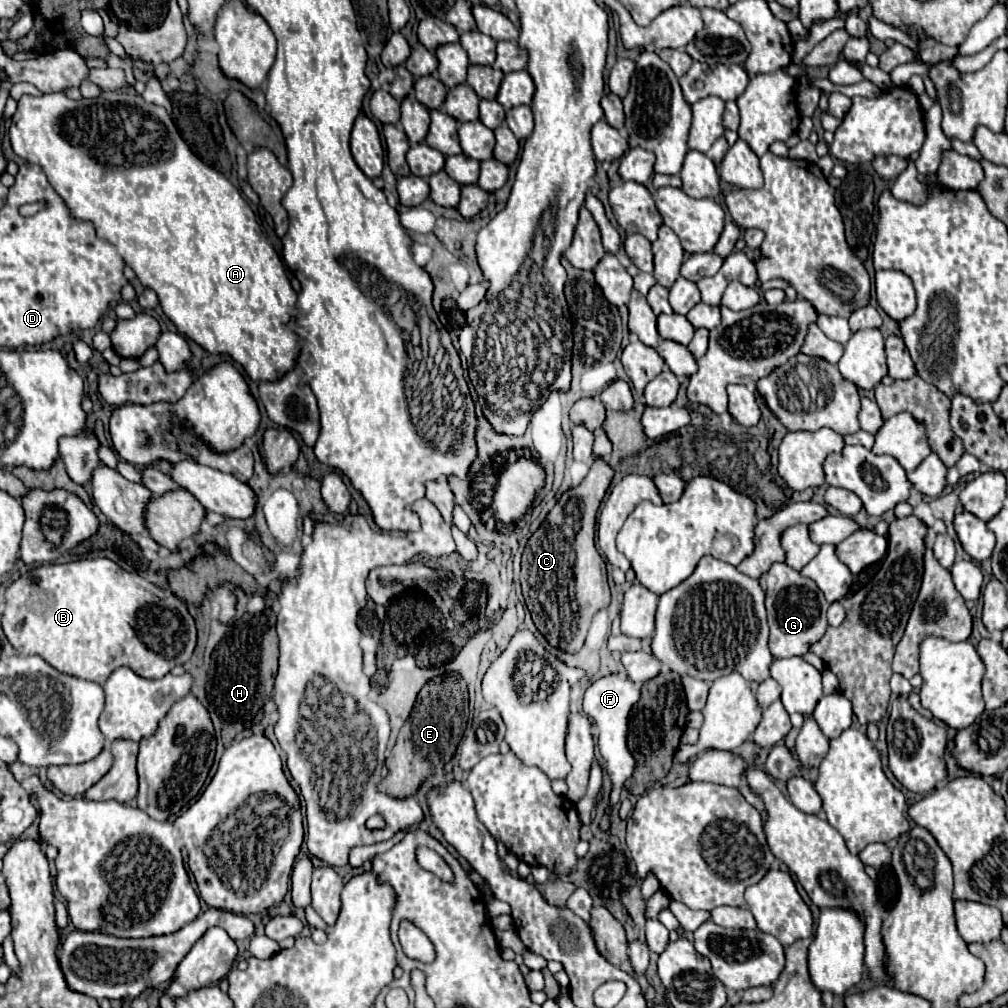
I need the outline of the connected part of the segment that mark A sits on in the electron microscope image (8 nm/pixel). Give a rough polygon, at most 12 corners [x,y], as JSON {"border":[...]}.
{"border":[[135,91],[23,95],[9,141],[179,333],[297,367],[255,213]]}

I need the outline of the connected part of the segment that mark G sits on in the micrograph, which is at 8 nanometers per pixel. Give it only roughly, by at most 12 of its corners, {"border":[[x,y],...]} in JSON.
{"border":[[785,563],[759,579],[773,657],[805,655],[827,629],[815,581]]}

